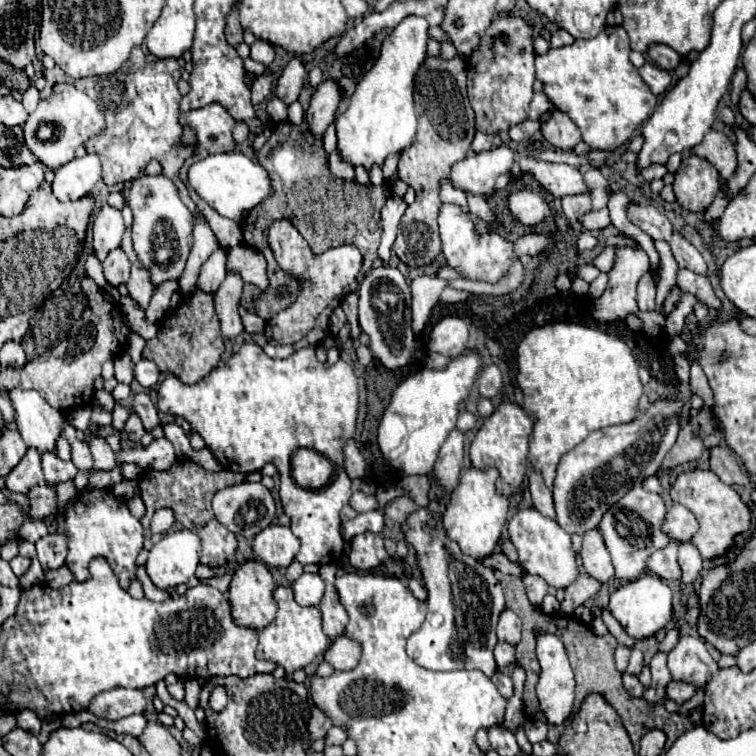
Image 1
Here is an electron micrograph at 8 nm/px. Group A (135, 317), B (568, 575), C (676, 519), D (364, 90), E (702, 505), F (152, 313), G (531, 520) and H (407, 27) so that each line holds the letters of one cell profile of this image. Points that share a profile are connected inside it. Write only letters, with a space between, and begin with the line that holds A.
A
B G
C
D H
E
F

